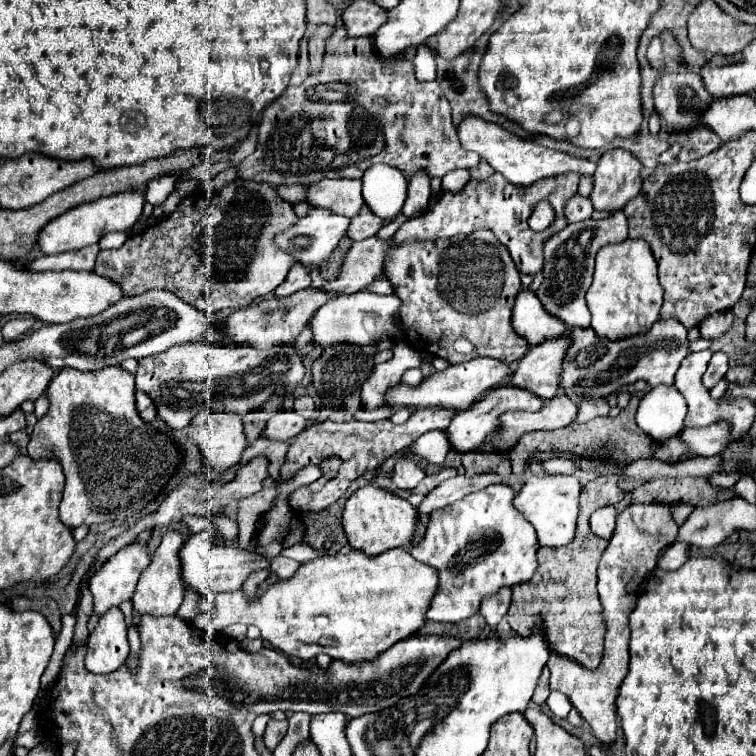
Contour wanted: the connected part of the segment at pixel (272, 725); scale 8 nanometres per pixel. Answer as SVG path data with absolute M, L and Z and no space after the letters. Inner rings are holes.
M269 720L265 736L263 736L265 746L273 752L277 748L277 744L283 740L285 732L287 732L287 720L281 720L281 722L279 720Z

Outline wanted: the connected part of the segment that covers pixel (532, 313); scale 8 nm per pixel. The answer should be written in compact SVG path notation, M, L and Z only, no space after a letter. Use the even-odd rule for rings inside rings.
M521 290L517 294L511 316L513 316L513 330L529 346L537 346L545 340L561 338L567 332L565 324L561 324L561 320L553 320L553 316L549 316L541 308L537 294L529 290Z

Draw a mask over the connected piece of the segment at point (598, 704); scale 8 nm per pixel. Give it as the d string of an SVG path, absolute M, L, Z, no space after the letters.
M631 504L627 506L619 518L613 538L609 540L607 550L603 552L603 558L599 562L599 598L603 604L601 616L605 620L607 632L605 632L605 654L597 670L585 670L577 662L551 654L547 668L551 672L551 690L557 690L565 694L571 704L579 710L581 718L591 726L593 734L603 746L613 746L617 738L617 706L615 700L619 696L619 686L623 684L627 672L629 672L629 614L633 612L637 598L639 598L639 586L643 586L649 572L657 566L657 558L661 550L675 542L679 526L671 518L671 512L661 504Z

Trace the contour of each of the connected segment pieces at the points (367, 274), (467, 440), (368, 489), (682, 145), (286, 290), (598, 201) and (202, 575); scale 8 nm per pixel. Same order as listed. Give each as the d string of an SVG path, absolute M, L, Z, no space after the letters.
M375 236L353 242L343 260L339 276L331 282L325 282L321 290L337 294L353 294L363 290L369 282L383 274L383 264L375 264L375 258L381 260L385 256L385 248L387 242L379 242Z
M501 386L491 390L481 402L475 402L467 410L457 410L445 428L447 440L455 452L471 452L477 450L479 446L485 444L487 436L493 434L499 428L499 414L503 412L515 412L515 410L527 410L527 412L537 412L543 408L543 400L537 400L537 396L525 392L523 388L513 388L513 386Z
M373 484L359 488L345 502L343 530L345 530L347 542L351 548L361 550L365 556L371 556L371 558L379 556L385 550L407 546L415 532L415 522L417 522L415 508L405 498L397 498L391 492L381 490Z
M693 128L691 132L681 134L661 156L659 164L673 164L673 162L689 162L697 160L701 156L707 156L709 152L717 150L721 146L719 138L707 130L707 128Z
M293 264L287 278L275 288L275 296L277 298L283 298L283 296L291 296L299 290L305 290L311 286L311 278L309 278L309 272L305 270L303 264Z
M613 148L607 150L593 174L591 202L595 210L617 212L641 192L641 162L627 150Z
M208 530L197 532L197 534L189 534L189 536L185 538L185 544L183 544L181 550L179 550L179 562L181 562L181 578L183 578L185 588L191 588L191 590L199 592L203 598L213 598L213 596L219 594L219 592L235 592L235 590L241 588L243 580L245 580L251 572L269 568L269 562L267 562L265 558L261 558L261 556L255 556L251 550L241 550L241 548L237 548L237 546L229 546L229 548L223 546L223 550L221 550L221 548L215 546L215 544L212 546L211 534Z

